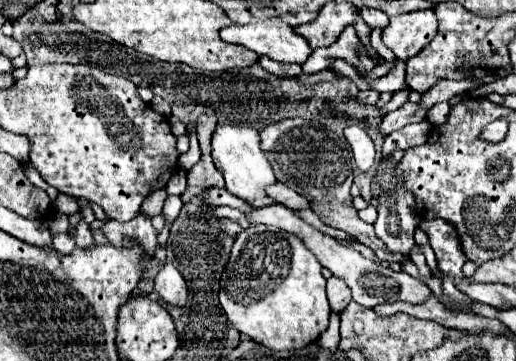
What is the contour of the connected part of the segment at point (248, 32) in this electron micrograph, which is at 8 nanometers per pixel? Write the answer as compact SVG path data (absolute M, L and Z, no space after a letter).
M270 18L246 26L228 26L220 32L220 36L224 42L240 44L248 50L258 52L260 56L268 56L284 64L304 64L312 54L308 42L280 18Z

